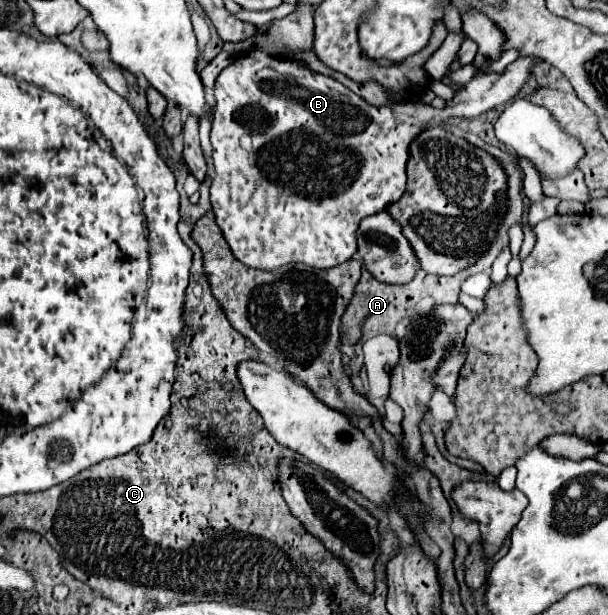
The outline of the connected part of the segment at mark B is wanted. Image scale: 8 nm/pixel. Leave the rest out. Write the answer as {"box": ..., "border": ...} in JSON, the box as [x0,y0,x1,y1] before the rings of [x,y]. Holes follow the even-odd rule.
{"box":[210,50,536,270],"border":[[[260,50],[242,52],[240,58],[224,68],[216,80],[218,102],[210,132],[214,158],[210,202],[232,254],[236,260],[244,262],[244,266],[256,270],[274,270],[290,262],[302,262],[312,268],[332,268],[350,260],[358,250],[356,230],[360,220],[386,210],[388,204],[402,198],[406,190],[410,142],[424,128],[438,126],[446,118],[474,118],[510,102],[528,82],[536,62],[536,56],[520,56],[508,64],[502,74],[474,76],[442,110],[420,102],[376,108],[334,78],[322,76],[284,58],[268,56]],[[244,136],[250,138],[252,152],[240,146]]]}

